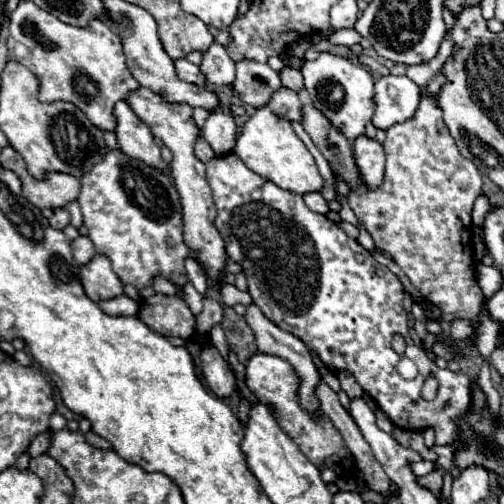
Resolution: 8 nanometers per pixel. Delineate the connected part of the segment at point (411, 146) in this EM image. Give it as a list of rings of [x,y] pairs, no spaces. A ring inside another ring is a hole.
[[[437,73],[425,87],[429,97],[421,99],[415,115],[409,121],[391,127],[393,147],[385,147],[385,183],[375,191],[363,187],[351,141],[345,139],[345,135],[339,135],[321,111],[305,105],[303,129],[331,163],[331,169],[353,187],[349,205],[359,223],[367,227],[375,247],[391,255],[415,289],[441,309],[443,319],[453,321],[463,317],[477,327],[483,293],[475,279],[469,229],[473,201],[481,195],[481,175],[455,147],[455,141],[443,123],[443,113],[431,99],[431,95],[439,91],[439,83],[443,83],[441,73]]]

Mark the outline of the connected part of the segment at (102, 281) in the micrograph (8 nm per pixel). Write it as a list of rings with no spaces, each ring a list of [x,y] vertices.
[[[95,255],[89,265],[81,267],[81,283],[87,297],[95,303],[123,295],[121,279],[111,269],[111,261],[103,255]]]

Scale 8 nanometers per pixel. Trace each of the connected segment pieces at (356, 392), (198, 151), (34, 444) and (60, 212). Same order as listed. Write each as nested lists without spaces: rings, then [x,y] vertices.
[[[341,371],[337,377],[339,377],[339,383],[341,383],[341,389],[347,393],[347,397],[349,397],[349,399],[363,397],[363,389],[359,387],[359,383],[355,381],[355,377],[353,377],[351,373]]]
[[[203,135],[197,137],[197,143],[195,143],[195,155],[197,155],[203,163],[207,163],[207,159],[213,159],[213,157],[215,157],[215,151],[211,149],[211,145],[205,141]]]
[[[49,431],[47,433],[41,433],[41,435],[37,435],[33,441],[31,441],[31,445],[29,445],[29,449],[27,449],[27,453],[29,453],[29,457],[39,457],[39,455],[43,455],[45,451],[47,451],[47,447],[49,447]]]
[[[57,209],[55,215],[51,217],[51,225],[55,229],[65,229],[69,223],[71,223],[71,215],[65,209]]]

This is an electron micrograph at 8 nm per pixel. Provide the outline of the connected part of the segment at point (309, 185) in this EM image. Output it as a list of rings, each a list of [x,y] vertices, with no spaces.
[[[259,107],[247,119],[233,145],[233,153],[239,155],[251,171],[271,179],[275,185],[287,191],[303,195],[307,191],[321,191],[323,187],[323,177],[319,175],[315,159],[305,147],[305,143],[295,135],[291,123],[281,121],[277,115],[271,115],[267,107]]]

